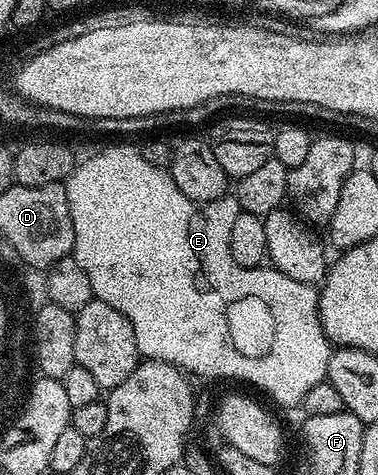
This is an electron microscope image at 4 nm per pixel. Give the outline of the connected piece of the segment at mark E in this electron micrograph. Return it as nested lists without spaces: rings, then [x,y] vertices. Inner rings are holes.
[[[111,145],[93,154],[88,161],[80,160],[65,184],[75,232],[75,261],[89,277],[94,300],[109,303],[113,311],[121,311],[121,315],[129,319],[140,358],[176,365],[188,375],[196,373],[199,377],[232,377],[235,381],[248,381],[264,389],[279,405],[298,406],[305,395],[309,395],[312,387],[317,387],[317,383],[325,380],[333,346],[319,322],[319,294],[316,286],[297,283],[297,279],[289,279],[289,275],[281,275],[281,271],[273,267],[246,269],[237,264],[233,255],[227,257],[231,250],[231,234],[227,232],[227,195],[220,197],[217,203],[189,200],[181,195],[181,191],[177,191],[177,183],[173,183],[170,172],[164,166],[149,163],[149,159],[145,159],[142,152],[131,145]]]

